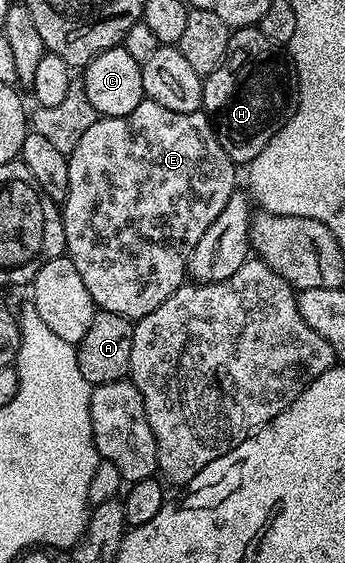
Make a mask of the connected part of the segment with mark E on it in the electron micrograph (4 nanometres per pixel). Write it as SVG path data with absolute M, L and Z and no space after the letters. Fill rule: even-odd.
M142 100L139 108L135 108L135 112L127 112L127 116L98 117L97 122L91 124L91 128L87 128L87 132L80 138L79 144L75 144L75 148L67 157L69 160L67 188L69 190L60 207L61 223L65 229L65 249L71 264L75 264L76 270L79 271L87 292L91 292L94 307L97 310L115 312L115 316L123 316L130 320L136 320L155 312L155 308L159 308L159 304L163 304L163 300L167 300L167 296L171 296L179 287L186 285L189 257L195 244L199 244L203 232L207 232L207 228L211 228L215 216L219 216L219 212L223 212L227 200L235 193L236 186L233 185L237 182L238 167L227 156L227 152L223 152L209 115L201 110L171 112L171 108L163 108L163 104Z

